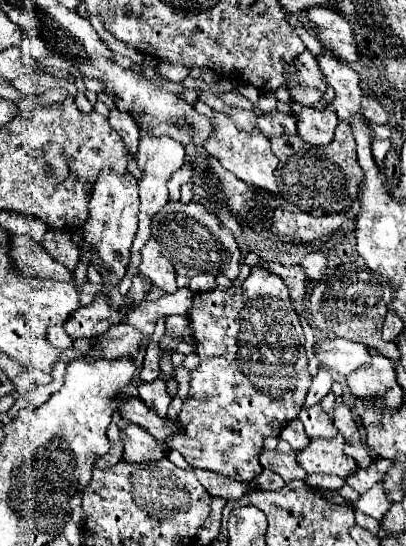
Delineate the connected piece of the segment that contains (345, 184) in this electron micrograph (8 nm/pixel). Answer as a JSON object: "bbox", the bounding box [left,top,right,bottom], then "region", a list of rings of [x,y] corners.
{"bbox":[271,121,363,217],"region":[[[339,121],[335,139],[325,147],[311,147],[303,143],[299,135],[279,135],[271,139],[271,149],[279,159],[279,167],[275,171],[279,195],[299,205],[301,211],[307,211],[313,217],[325,217],[351,209],[359,199],[363,169],[357,163],[351,125]]]}

